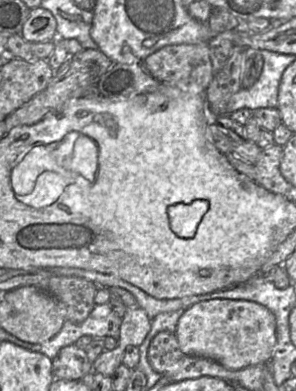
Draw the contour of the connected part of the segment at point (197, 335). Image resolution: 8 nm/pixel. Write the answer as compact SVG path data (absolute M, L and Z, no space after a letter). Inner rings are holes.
M213 299L186 309L175 331L184 354L208 358L231 370L269 363L276 345L276 319L265 306L252 301Z

